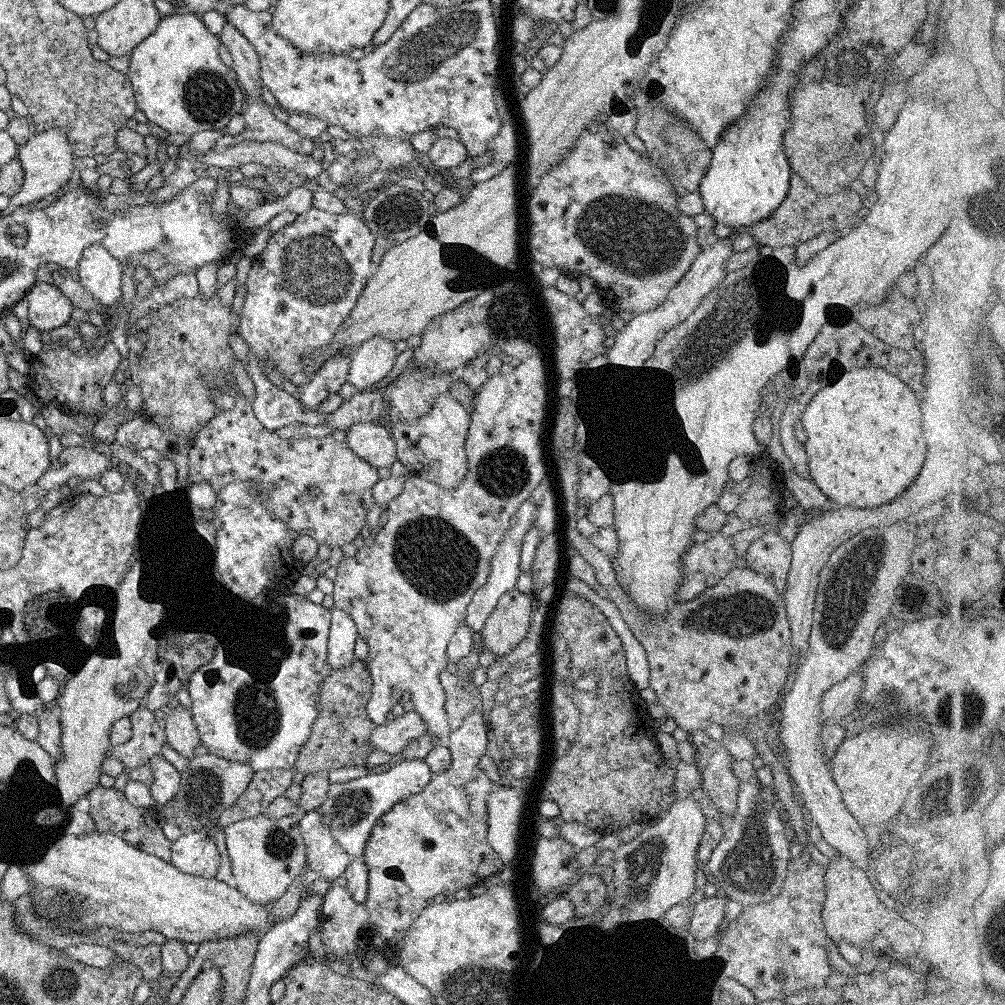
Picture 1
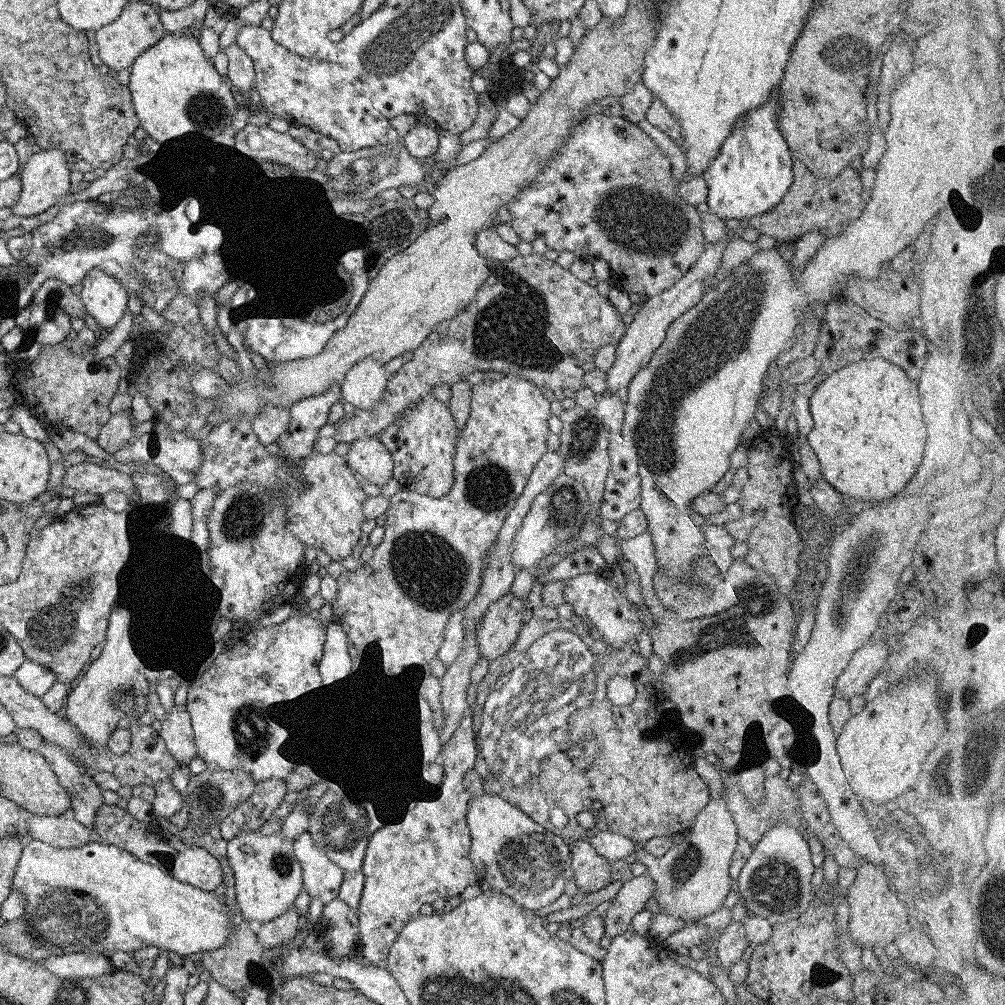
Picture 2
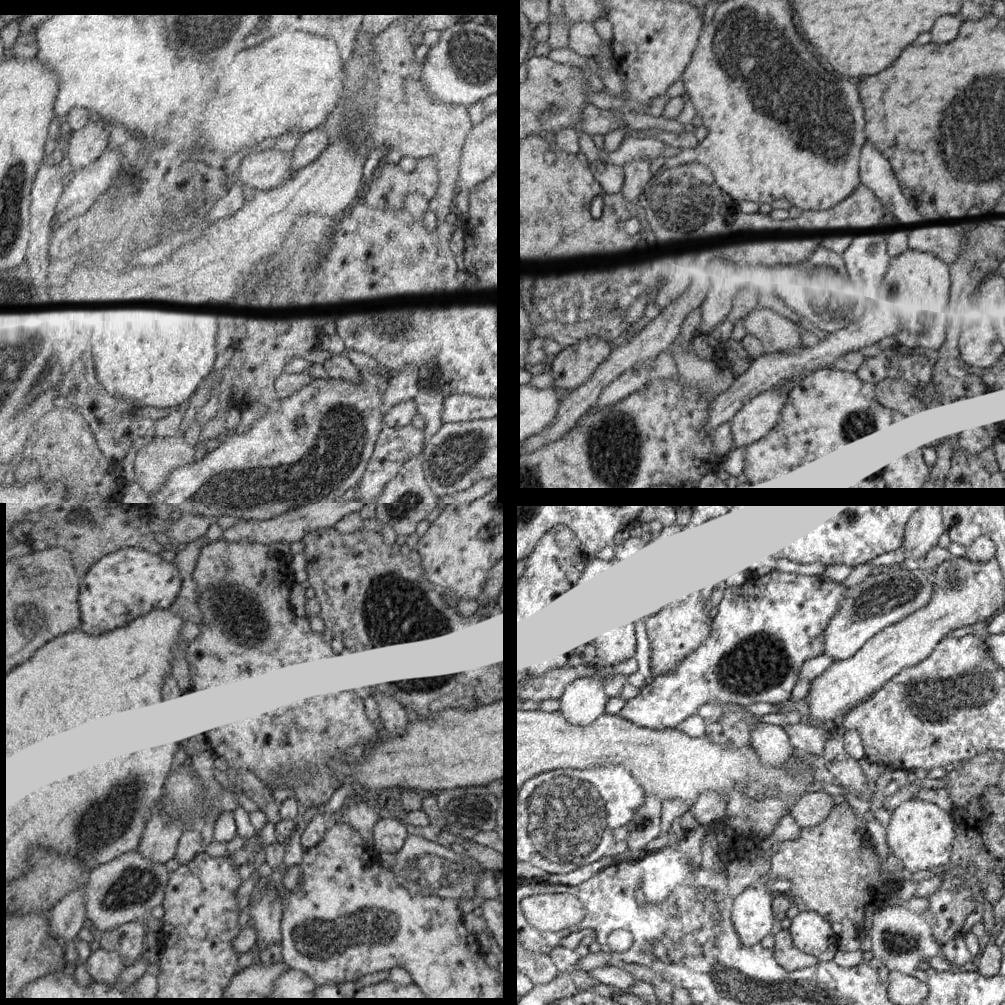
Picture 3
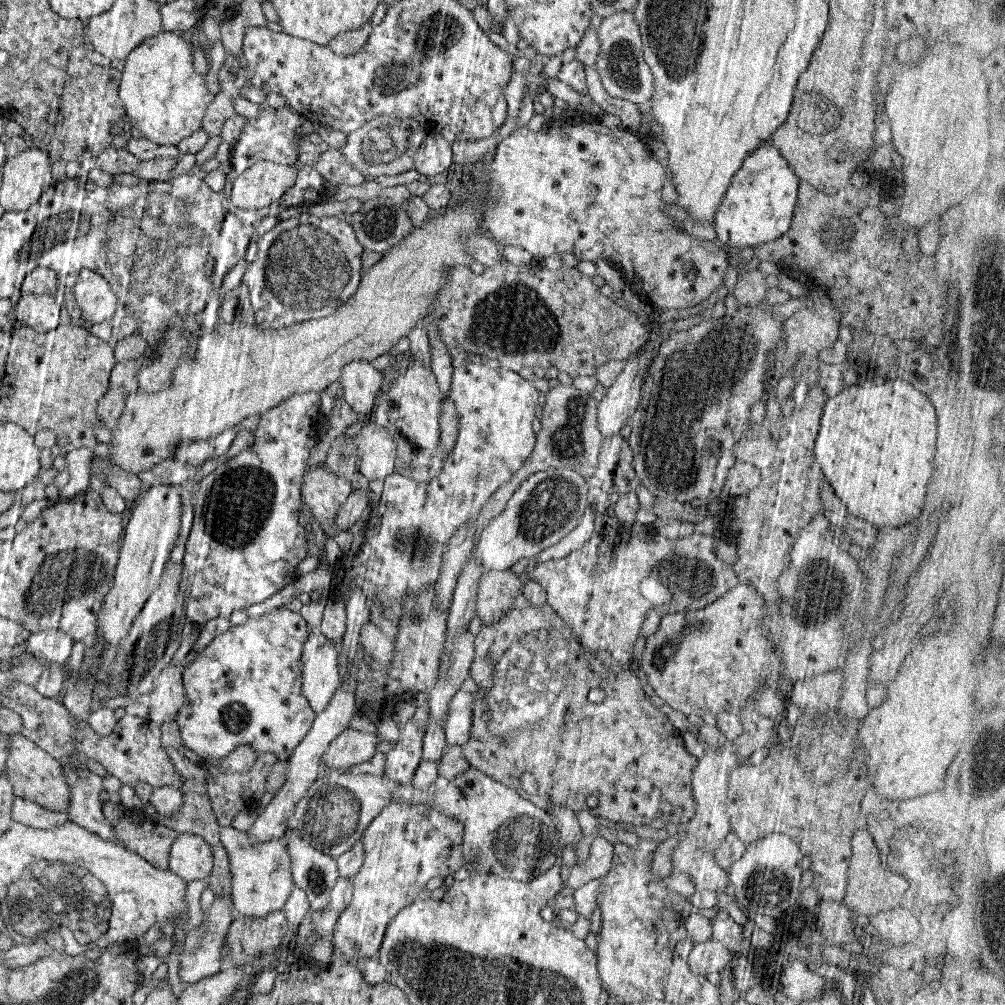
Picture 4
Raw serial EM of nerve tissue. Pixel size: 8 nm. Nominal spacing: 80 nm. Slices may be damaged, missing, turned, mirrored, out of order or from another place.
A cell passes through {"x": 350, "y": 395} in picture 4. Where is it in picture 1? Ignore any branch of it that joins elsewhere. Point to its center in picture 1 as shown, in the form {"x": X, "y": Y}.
{"x": 372, "y": 361}

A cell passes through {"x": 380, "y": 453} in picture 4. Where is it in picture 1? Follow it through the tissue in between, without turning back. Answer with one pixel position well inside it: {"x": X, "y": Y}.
{"x": 370, "y": 441}

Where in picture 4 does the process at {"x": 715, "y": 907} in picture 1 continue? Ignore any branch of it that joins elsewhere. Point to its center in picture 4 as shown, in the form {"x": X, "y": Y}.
{"x": 709, "y": 957}

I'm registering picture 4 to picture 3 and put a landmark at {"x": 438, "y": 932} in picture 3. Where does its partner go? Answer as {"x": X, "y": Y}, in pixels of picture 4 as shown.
{"x": 337, "y": 102}

